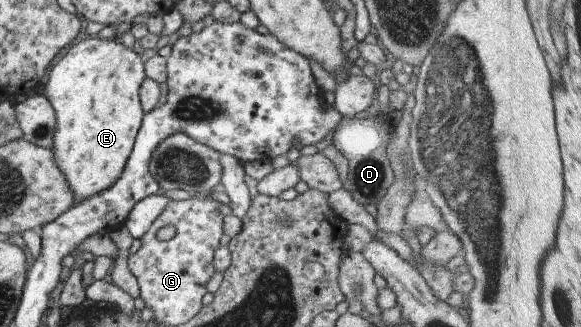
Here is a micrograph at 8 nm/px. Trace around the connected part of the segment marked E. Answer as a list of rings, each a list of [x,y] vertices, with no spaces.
[[[96,36],[70,45],[68,50],[66,50],[66,54],[60,56],[56,60],[56,64],[53,64],[52,68],[50,68],[48,80],[43,84],[43,95],[50,102],[50,106],[52,106],[52,110],[54,111],[54,126],[56,126],[54,132],[52,132],[52,145],[50,150],[52,151],[52,158],[56,162],[56,166],[60,168],[60,172],[64,174],[64,178],[68,182],[70,192],[74,194],[74,204],[78,204],[78,202],[82,202],[82,200],[86,200],[86,198],[90,198],[90,196],[94,196],[94,194],[110,188],[118,180],[120,174],[122,174],[122,169],[135,143],[135,136],[138,132],[142,117],[145,115],[141,109],[140,100],[138,100],[138,88],[140,88],[140,84],[142,84],[142,80],[145,77],[143,61],[140,60],[139,54],[136,54],[132,48],[126,48],[122,43],[116,42],[114,39],[99,40]]]

